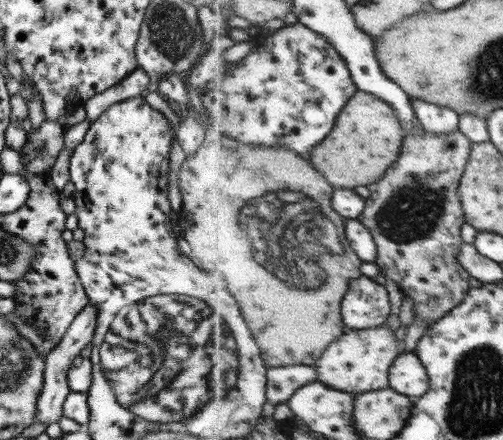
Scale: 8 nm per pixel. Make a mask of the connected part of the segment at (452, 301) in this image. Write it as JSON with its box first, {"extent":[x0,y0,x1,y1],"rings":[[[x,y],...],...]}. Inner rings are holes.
{"extent":[358,124,474,327],"rings":[[[418,124],[415,125],[416,129],[407,134],[405,139],[405,149],[401,153],[401,161],[397,161],[397,165],[393,169],[389,169],[389,173],[385,175],[385,181],[379,181],[377,185],[369,185],[367,188],[370,190],[371,195],[365,199],[365,211],[361,213],[358,218],[371,230],[373,237],[378,247],[378,258],[376,265],[380,268],[380,271],[386,275],[387,278],[393,280],[403,290],[405,296],[412,298],[414,302],[415,312],[414,315],[425,321],[424,325],[431,327],[437,321],[443,319],[454,307],[457,307],[460,303],[465,301],[467,293],[471,289],[469,285],[469,279],[471,274],[461,265],[459,262],[459,253],[461,253],[461,245],[463,245],[463,239],[461,239],[461,227],[465,225],[465,215],[463,215],[463,209],[461,209],[461,197],[459,197],[459,181],[463,177],[463,171],[467,167],[467,161],[471,157],[472,147],[474,143],[469,140],[460,130],[453,134],[433,134],[428,133],[423,127]]]}

